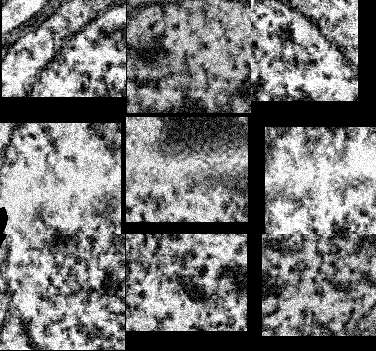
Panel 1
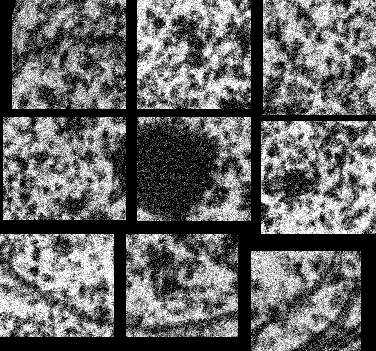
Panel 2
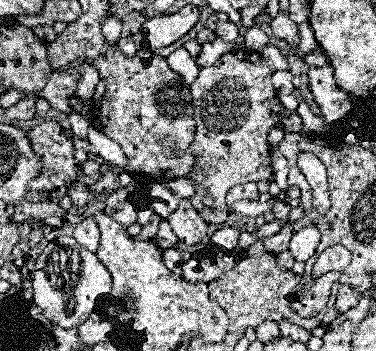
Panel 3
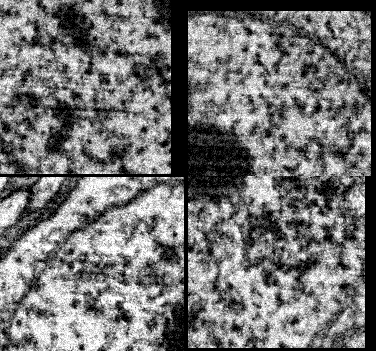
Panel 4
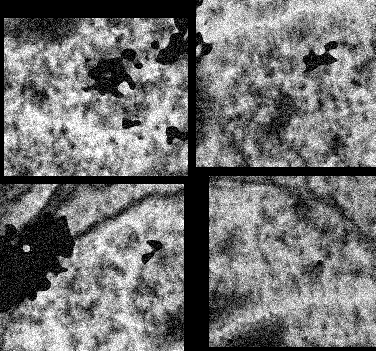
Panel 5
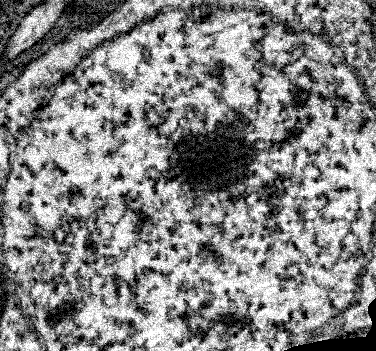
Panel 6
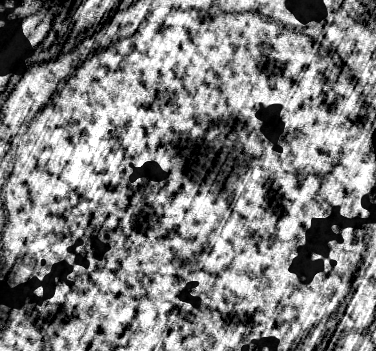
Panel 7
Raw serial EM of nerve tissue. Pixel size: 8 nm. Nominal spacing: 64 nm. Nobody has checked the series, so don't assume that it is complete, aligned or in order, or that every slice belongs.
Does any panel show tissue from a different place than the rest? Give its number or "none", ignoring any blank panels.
3

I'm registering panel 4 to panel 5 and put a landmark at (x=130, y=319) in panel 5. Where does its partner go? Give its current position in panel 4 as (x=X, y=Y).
(x=138, y=309)

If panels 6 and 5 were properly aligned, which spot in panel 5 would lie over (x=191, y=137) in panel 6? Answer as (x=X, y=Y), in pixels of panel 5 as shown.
(x=178, y=324)

